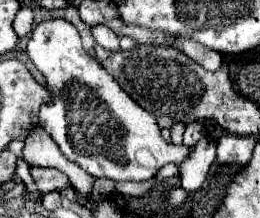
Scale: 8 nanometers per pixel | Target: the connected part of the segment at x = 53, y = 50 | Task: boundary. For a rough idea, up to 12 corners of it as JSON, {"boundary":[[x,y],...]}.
{"boundary":[[64,19],[28,57],[40,125],[92,177],[148,181],[190,149],[160,137]]}

